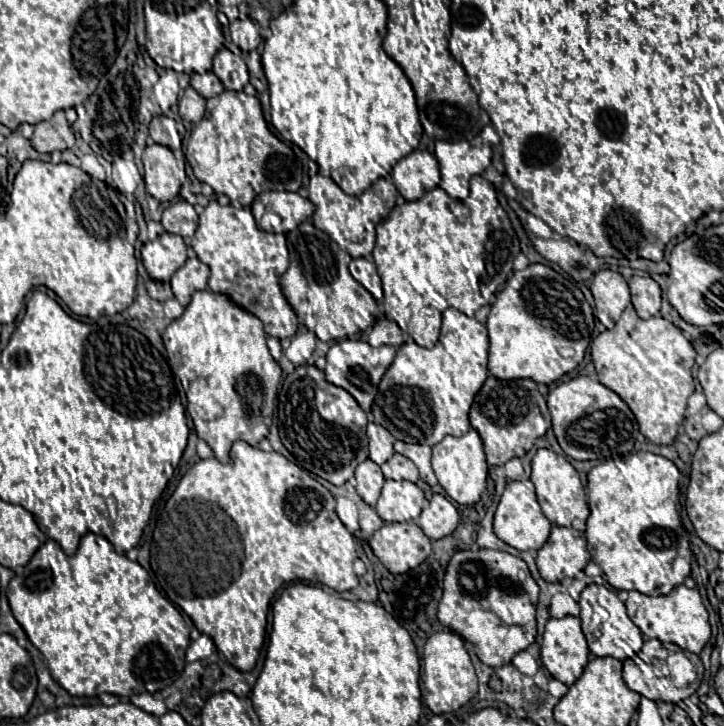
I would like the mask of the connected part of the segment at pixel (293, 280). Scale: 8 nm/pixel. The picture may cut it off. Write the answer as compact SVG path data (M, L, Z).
M302 222L294 232L286 234L290 250L290 266L280 276L282 294L300 318L300 322L320 340L332 342L356 332L364 332L378 318L378 304L372 294L358 284L348 272L350 256L312 222Z

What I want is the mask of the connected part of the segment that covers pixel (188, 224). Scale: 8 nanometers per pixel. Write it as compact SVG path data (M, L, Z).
M180 200L176 204L170 204L162 212L162 226L166 232L180 234L182 238L192 238L198 226L198 214L192 204L186 200Z

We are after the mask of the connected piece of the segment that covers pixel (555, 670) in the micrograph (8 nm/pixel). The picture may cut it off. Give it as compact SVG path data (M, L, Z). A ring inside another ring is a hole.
M550 618L540 646L540 660L556 680L572 686L588 664L588 644L580 628L580 618Z

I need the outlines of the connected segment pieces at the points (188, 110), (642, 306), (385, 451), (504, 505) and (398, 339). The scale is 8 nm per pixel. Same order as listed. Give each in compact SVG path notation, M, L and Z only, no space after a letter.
M188 86L188 88L184 90L184 96L182 96L180 102L178 102L180 118L198 124L198 122L204 118L204 106L206 106L206 100L204 100L192 86Z
M632 276L628 280L632 292L632 304L640 318L650 318L660 312L662 290L650 276Z
M368 422L368 438L370 438L370 460L374 460L376 464L384 464L386 460L390 460L390 456L394 454L394 436L374 424L374 422Z
M510 480L500 496L500 502L498 502L498 508L494 514L494 534L516 550L538 550L548 540L550 528L552 528L552 524L550 524L550 520L546 520L546 516L542 514L540 506L538 506L532 482Z
M380 318L374 326L372 332L368 334L368 344L370 346L382 346L382 344L390 344L390 346L402 346L406 342L406 334L398 328L398 324L390 318Z

